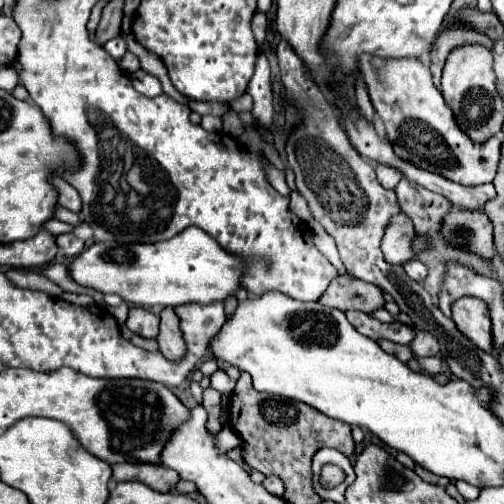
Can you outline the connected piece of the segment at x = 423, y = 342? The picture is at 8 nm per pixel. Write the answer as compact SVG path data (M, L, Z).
M419 330L415 340L411 342L411 348L417 356L437 356L439 354L439 340L425 330Z

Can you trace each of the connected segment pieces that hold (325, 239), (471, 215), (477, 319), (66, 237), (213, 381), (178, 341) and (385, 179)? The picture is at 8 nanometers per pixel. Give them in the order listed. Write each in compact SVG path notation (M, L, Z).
M311 222L311 230L313 230L313 240L315 240L315 246L329 258L329 262L335 266L335 270L339 272L339 274L347 274L347 276L351 276L345 268L343 268L343 264L341 264L341 258L339 258L339 252L337 252L337 248L335 248L335 240L319 226L319 222Z
M453 208L445 218L443 232L457 246L465 246L485 258L493 256L493 224L485 212Z
M461 298L453 304L453 322L483 352L493 354L493 332L489 306L479 298Z
M61 234L61 236L57 236L57 246L67 258L73 258L73 256L79 256L83 252L85 242L75 238L73 234Z
M218 369L210 376L210 386L221 394L232 392L235 385L236 381L229 378L224 370Z
M163 308L161 314L161 326L159 326L159 336L157 336L157 344L161 354L165 354L165 358L169 360L177 360L185 354L185 342L179 330L179 320L173 308Z
M375 164L375 170L377 170L377 180L381 182L381 186L389 190L393 190L397 182L403 178L401 172L397 172L397 168L389 168L387 164Z

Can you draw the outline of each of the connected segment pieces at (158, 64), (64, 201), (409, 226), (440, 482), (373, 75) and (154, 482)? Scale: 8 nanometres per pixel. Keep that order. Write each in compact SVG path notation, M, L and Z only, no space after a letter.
M131 32L126 33L126 43L127 48L139 58L141 68L143 68L145 72L149 72L151 76L155 76L155 78L161 82L163 92L165 92L169 98L173 98L173 100L177 100L177 102L183 102L183 104L189 104L189 100L183 98L183 96L171 86L171 80L169 80L169 76L167 76L167 68L165 68L165 64L161 62L161 58L157 58L155 54L147 52L141 44L137 44Z
M55 178L53 182L57 184L57 190L59 190L59 204L61 204L63 208L79 214L79 212L81 212L81 198L79 198L77 190L75 190L71 184L67 184L65 180L61 180L61 178L59 178L59 180Z
M399 212L393 220L389 220L385 228L385 236L381 240L381 250L385 260L389 260L391 264L403 264L415 258L415 254L411 252L413 236L415 236L413 222L409 220L409 216Z
M415 466L415 472L417 472L417 476L421 476L425 482L429 482L429 484L437 484L437 486L447 486L449 484L449 480L447 478L441 478L441 476L435 476L435 474L431 474L431 472L427 472L427 470L423 470L421 466Z
M361 56L361 70L367 84L369 98L373 102L373 108L377 110L379 118L385 124L387 140L393 144L393 152L401 160L409 160L409 164L417 164L417 168L425 168L429 172L435 172L439 176L445 176L447 180L453 180L463 186L477 186L493 182L501 158L501 140L499 136L491 136L489 140L475 144L457 128L457 120L453 116L453 110L445 102L443 94L435 88L431 82L429 68L417 60L417 58L393 58L393 60L379 60L375 56Z
M113 464L113 482L125 480L141 480L157 492L171 492L179 482L179 474L161 464Z

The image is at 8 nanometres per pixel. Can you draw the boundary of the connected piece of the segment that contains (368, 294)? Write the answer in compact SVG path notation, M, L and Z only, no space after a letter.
M337 276L325 294L319 298L321 304L337 310L359 310L359 312L375 312L385 306L383 292L363 280L349 280L345 276Z

